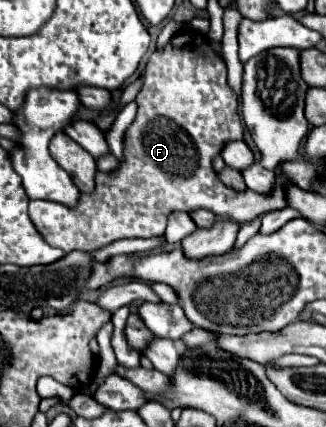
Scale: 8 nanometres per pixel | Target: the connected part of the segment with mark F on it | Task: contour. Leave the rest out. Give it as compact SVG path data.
M196 30L180 32L162 50L156 50L150 56L144 72L146 72L144 86L136 96L138 114L124 136L124 164L120 164L120 168L114 174L98 172L96 194L80 196L80 204L76 210L68 210L66 206L60 206L56 202L30 200L28 216L50 246L60 248L64 252L98 250L120 238L162 236L162 232L166 230L168 216L176 210L194 212L206 208L216 216L244 224L260 214L288 206L284 194L285 181L276 171L274 190L264 196L250 190L236 192L226 188L212 168L212 158L222 154L224 144L243 139L244 124L242 118L238 116L240 114L238 98L236 94L232 94L232 90L228 90L226 84L226 64L220 62L216 54L212 54L208 38L204 34L200 32L196 34Z

